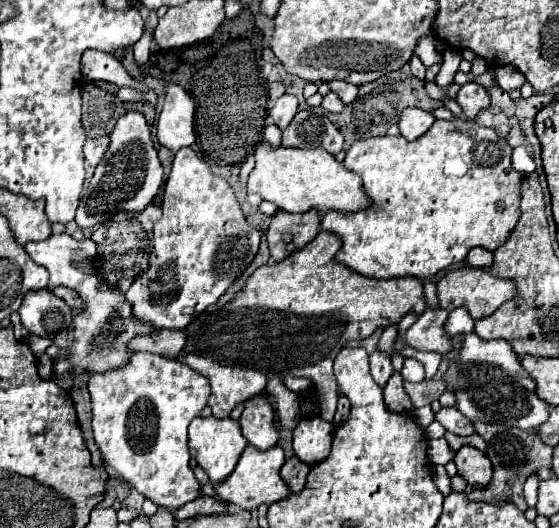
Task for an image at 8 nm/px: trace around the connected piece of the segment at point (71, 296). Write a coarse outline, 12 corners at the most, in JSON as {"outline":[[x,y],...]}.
{"outline":[[54,287],[60,299],[64,299],[72,311],[80,311],[84,305],[76,291]]}

